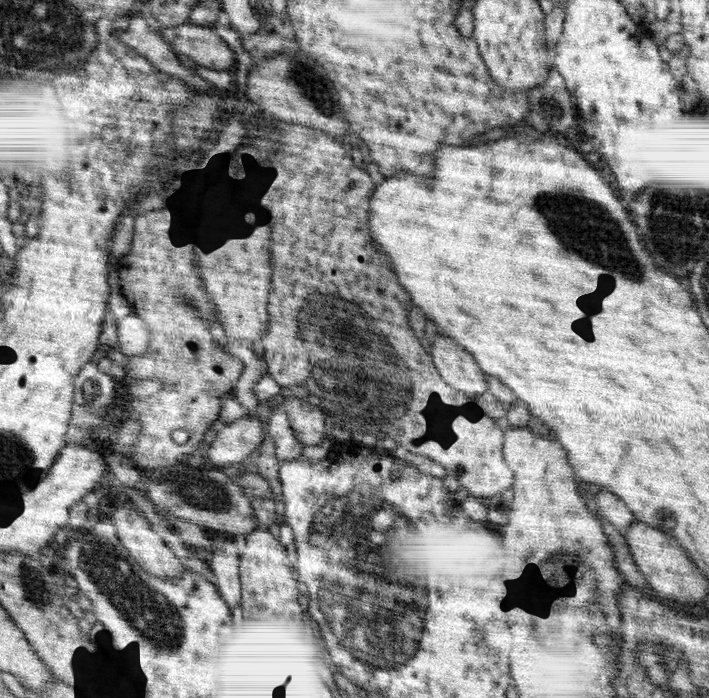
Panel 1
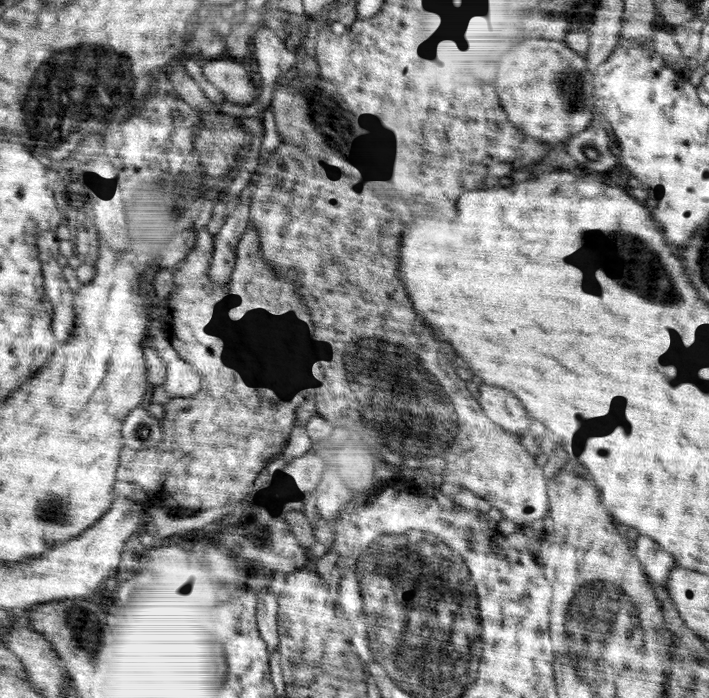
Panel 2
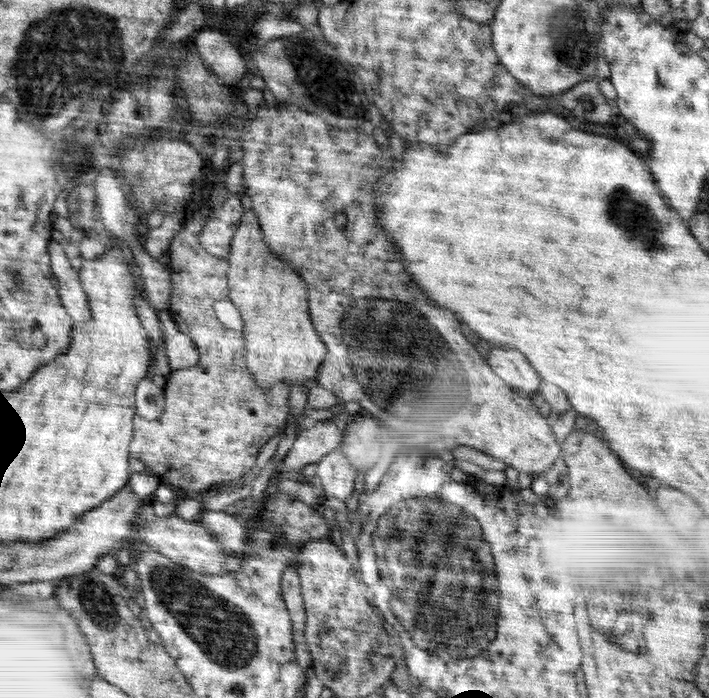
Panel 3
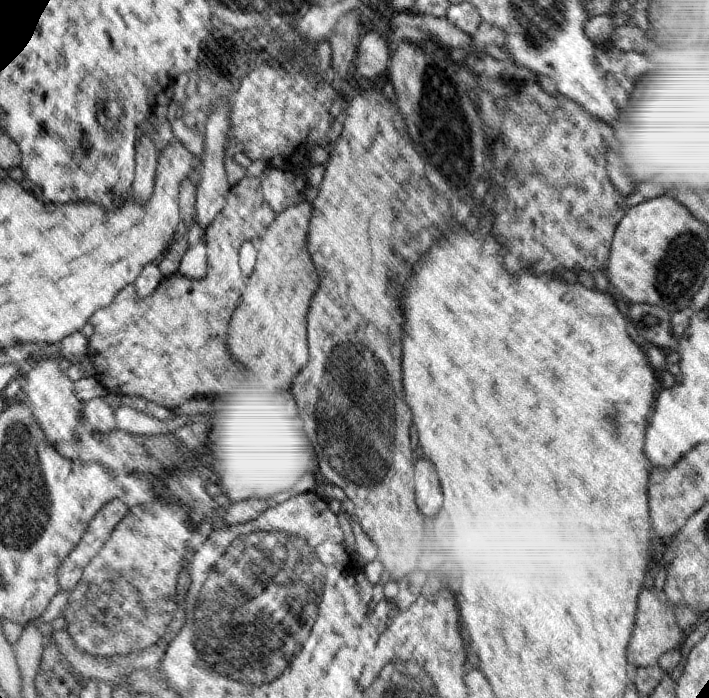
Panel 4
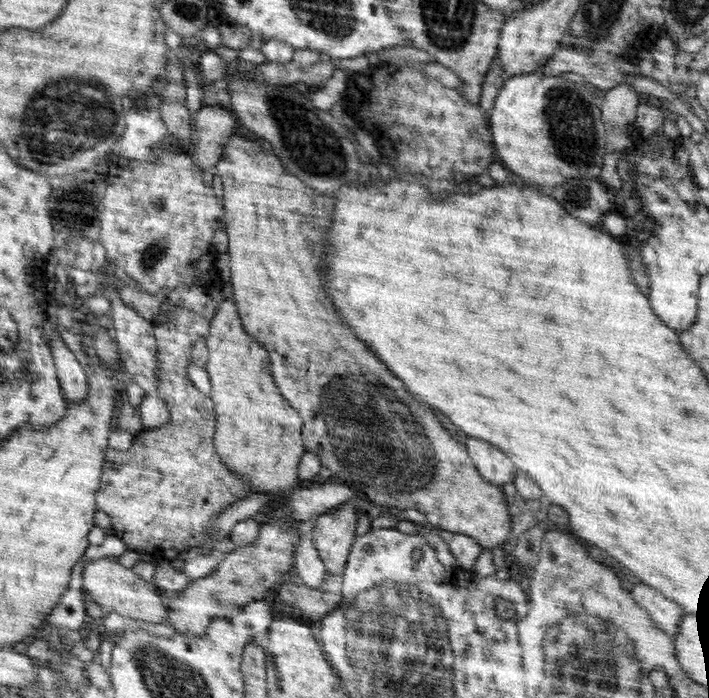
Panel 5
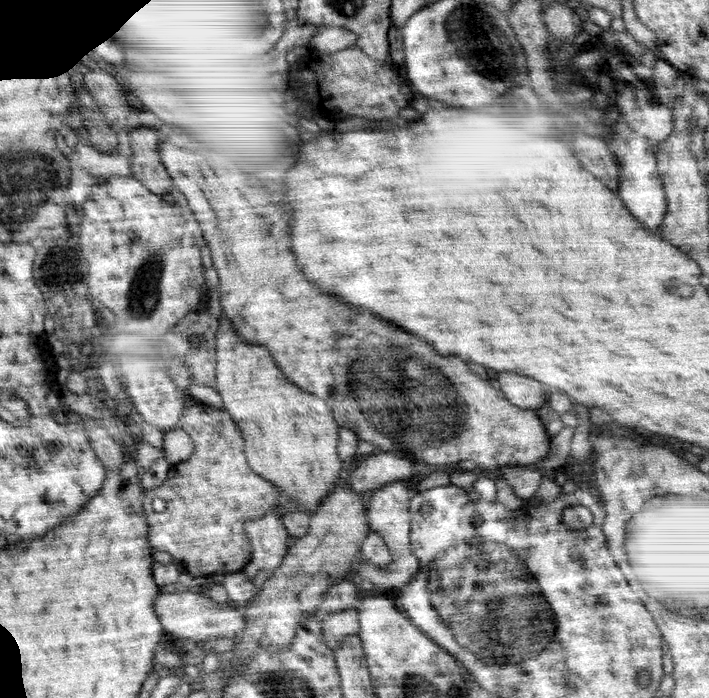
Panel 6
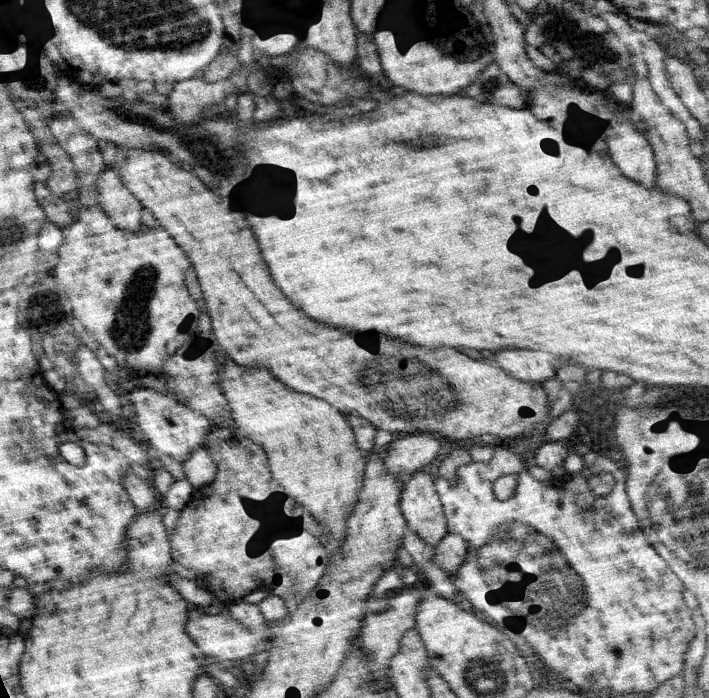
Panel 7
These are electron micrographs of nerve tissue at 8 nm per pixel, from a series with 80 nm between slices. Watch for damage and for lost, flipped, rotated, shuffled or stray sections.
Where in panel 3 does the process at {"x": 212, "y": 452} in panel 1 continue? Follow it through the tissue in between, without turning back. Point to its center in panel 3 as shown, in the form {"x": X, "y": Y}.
{"x": 313, "y": 444}

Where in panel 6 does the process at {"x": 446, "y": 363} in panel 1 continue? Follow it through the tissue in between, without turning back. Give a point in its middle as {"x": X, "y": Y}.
{"x": 527, "y": 394}

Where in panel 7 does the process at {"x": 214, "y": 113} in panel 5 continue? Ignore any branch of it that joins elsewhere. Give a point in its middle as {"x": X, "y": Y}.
{"x": 125, "y": 210}

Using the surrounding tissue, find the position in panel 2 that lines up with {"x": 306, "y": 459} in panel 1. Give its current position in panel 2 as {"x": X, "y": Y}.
{"x": 351, "y": 495}

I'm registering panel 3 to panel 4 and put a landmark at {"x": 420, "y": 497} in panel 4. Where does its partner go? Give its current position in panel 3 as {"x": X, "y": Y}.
{"x": 514, "y": 388}

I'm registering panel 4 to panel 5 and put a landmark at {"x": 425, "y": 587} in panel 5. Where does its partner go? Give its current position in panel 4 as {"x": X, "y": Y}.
{"x": 320, "y": 564}

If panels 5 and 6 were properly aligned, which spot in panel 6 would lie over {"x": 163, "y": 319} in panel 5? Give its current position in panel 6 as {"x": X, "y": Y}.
{"x": 167, "y": 349}

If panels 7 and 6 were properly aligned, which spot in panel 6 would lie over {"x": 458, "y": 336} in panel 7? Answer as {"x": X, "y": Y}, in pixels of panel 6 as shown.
{"x": 470, "y": 354}

